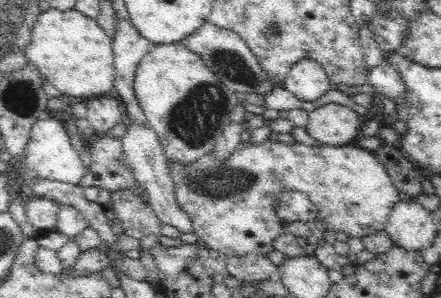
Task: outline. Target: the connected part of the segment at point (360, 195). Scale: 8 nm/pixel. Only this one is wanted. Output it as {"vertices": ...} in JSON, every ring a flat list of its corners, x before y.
{"vertices":[[250,139,247,142,239,142,239,144,237,144,237,148,235,148,235,150,233,150,227,158,225,158,225,162,221,162,218,158,216,158,214,150,203,154,203,156,199,156,197,160,189,162,189,164,173,162,172,160,168,160,166,156,165,159,167,159,169,175,171,175,171,179,174,183,177,205,179,205,179,208,185,211,189,219,191,219,192,229,197,235,198,240,211,250,224,254,225,258,233,255,240,257,253,253,267,257,268,254,274,250,275,238,286,230,285,222,278,217,274,206,277,205,279,200,281,200,281,196,285,194,285,192,300,191,302,194,305,194,307,199,311,200,311,203,318,208,318,220,322,220,323,222,330,224,335,232,340,230,341,232,346,232,351,238,363,238,364,236,374,235,376,232,383,231,387,222,387,214,389,214,389,210,391,210,391,208,393,208,393,206,395,206,395,204,400,200,399,191,395,188,395,186,393,186,389,175,387,175,387,171,385,171,385,167,383,167,382,161,377,161,375,156,373,156,373,152,362,149,356,143,347,144,345,146,318,145,316,147,312,147,298,141,285,144,268,139,260,143,255,143]]}

